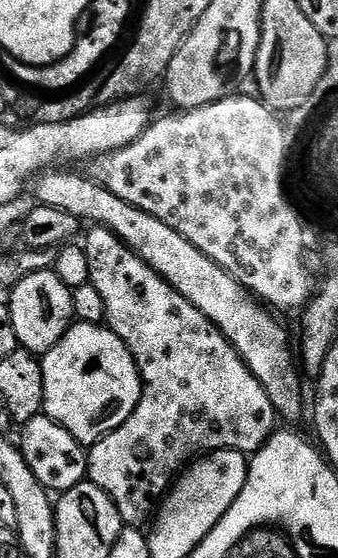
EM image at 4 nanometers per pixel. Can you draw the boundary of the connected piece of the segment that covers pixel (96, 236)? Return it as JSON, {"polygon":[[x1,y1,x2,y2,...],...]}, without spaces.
{"polygon":[[94,226,89,230,91,232,87,234,86,240,84,239,84,247,88,254,88,270,90,271,89,283,92,286,96,286,96,291,100,293,100,298,104,298,105,323,111,332,116,333,122,339,124,346,132,354,132,358,136,362,138,375,142,378,142,397,136,406,136,410,115,432,108,433,102,440,98,440,92,445,86,457,86,471,89,483,100,486,100,490,104,490,104,494,108,494,108,498,112,498,112,502,120,514,123,525,142,526,145,525,146,519,149,521,155,515,160,501,170,491,179,473,191,461,201,457,203,454,219,452,225,448,247,454,257,452,275,431,276,425,274,425,274,420,276,421,276,413,272,402,268,398,268,394,264,390,264,386,260,386,260,382,250,373,248,366,244,363,242,357,239,356,236,349,222,337,222,332,207,316,200,314,200,310,196,310,196,306,192,306,192,302,188,302,183,296,176,294,176,290,172,290,172,286,168,286,168,282,164,282,164,278,160,278,160,274,156,274,156,270,152,270,147,266,123,240,113,236,107,228]]}

